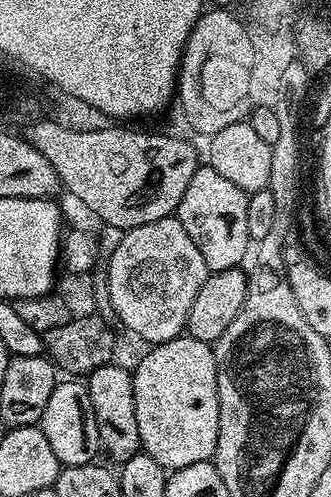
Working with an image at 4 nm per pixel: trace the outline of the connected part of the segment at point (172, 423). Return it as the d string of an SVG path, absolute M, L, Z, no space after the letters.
M180 335L162 341L159 345L151 345L148 353L139 361L139 366L134 366L131 378L133 379L133 403L137 407L137 435L142 452L149 454L161 467L168 471L174 471L181 467L189 467L189 463L201 463L211 461L217 447L217 435L219 434L219 404L217 403L217 363L215 362L214 348L208 342L201 339L193 339L190 335Z

